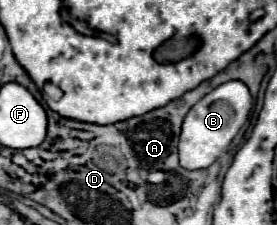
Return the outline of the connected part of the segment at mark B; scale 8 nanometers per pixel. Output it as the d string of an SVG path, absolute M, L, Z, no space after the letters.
M228 81L212 89L184 117L180 143L178 143L180 165L184 169L210 167L220 157L220 153L230 145L230 141L236 137L236 133L248 119L250 109L252 109L252 97L250 97L248 87L242 81Z

